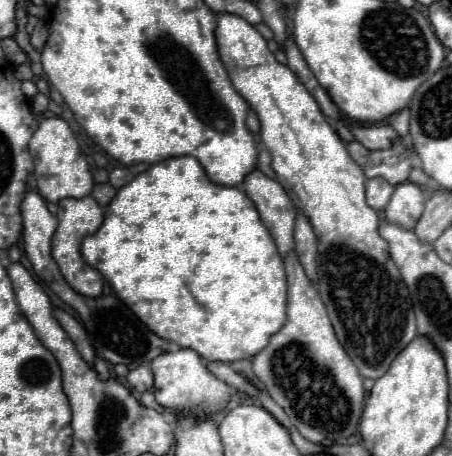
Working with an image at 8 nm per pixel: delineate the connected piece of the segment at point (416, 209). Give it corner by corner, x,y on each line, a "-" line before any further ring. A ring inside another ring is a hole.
405,181
395,185
391,201
385,207
383,215
385,219
389,219
389,223
401,223
401,227
413,229
417,219
421,217
423,205
425,205
425,195
421,187
411,181

